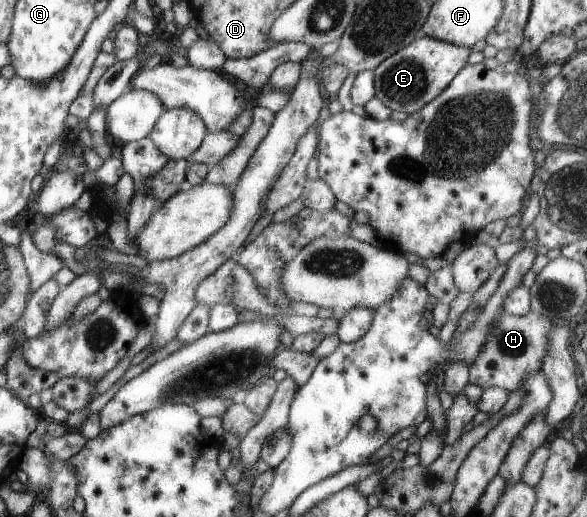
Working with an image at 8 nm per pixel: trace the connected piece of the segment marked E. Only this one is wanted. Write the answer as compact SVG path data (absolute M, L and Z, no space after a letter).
M423 35L372 68L374 96L390 112L397 110L411 114L433 100L449 84L455 73L466 63L470 52L470 48Z

